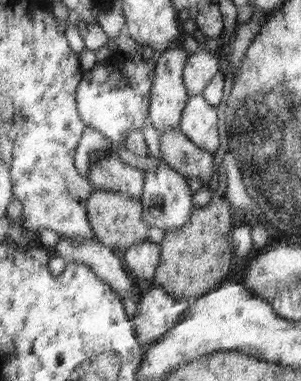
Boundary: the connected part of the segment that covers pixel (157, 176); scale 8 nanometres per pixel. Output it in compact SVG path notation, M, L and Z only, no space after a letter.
M160 158L157 169L146 171L145 187L141 198L144 205L144 216L149 226L156 226L164 232L180 230L190 219L194 206L194 192L188 186L188 177L174 169L165 159Z

